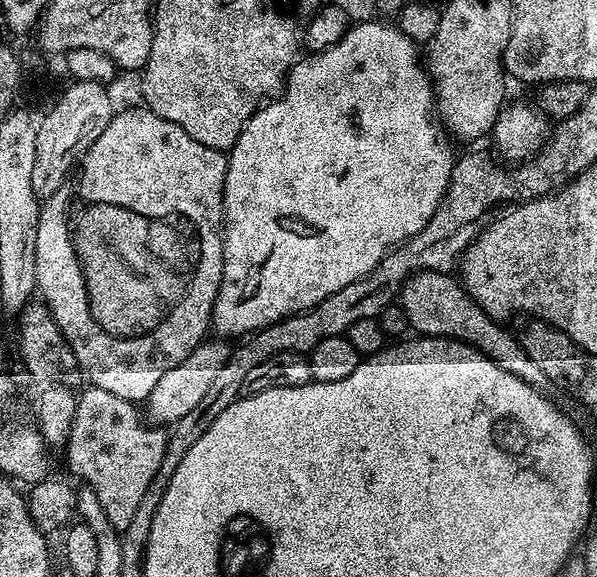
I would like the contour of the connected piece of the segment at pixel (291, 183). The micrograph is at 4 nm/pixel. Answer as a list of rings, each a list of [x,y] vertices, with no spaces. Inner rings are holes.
[[[383,20],[364,21],[361,25],[353,24],[326,51],[313,53],[297,60],[288,70],[288,79],[283,93],[263,105],[248,122],[238,139],[232,144],[227,154],[228,170],[224,184],[224,278],[218,287],[218,295],[212,308],[211,328],[216,329],[215,336],[220,339],[243,338],[265,329],[267,325],[278,323],[296,313],[305,313],[313,309],[322,299],[330,299],[334,291],[342,291],[349,283],[364,277],[383,259],[388,250],[408,241],[438,211],[442,199],[448,193],[448,184],[454,164],[454,156],[444,142],[445,134],[438,124],[434,112],[434,82],[428,76],[427,68],[422,64],[422,53],[417,42],[412,41],[395,24]]]

